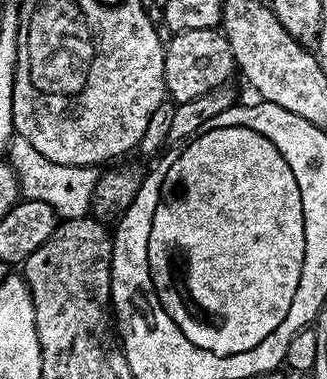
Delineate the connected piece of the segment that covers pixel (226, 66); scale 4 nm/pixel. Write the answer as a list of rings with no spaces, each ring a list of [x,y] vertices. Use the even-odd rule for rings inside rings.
[[[220,29],[176,32],[165,42],[165,89],[174,103],[190,102],[216,86],[226,85],[237,70],[231,44]]]

